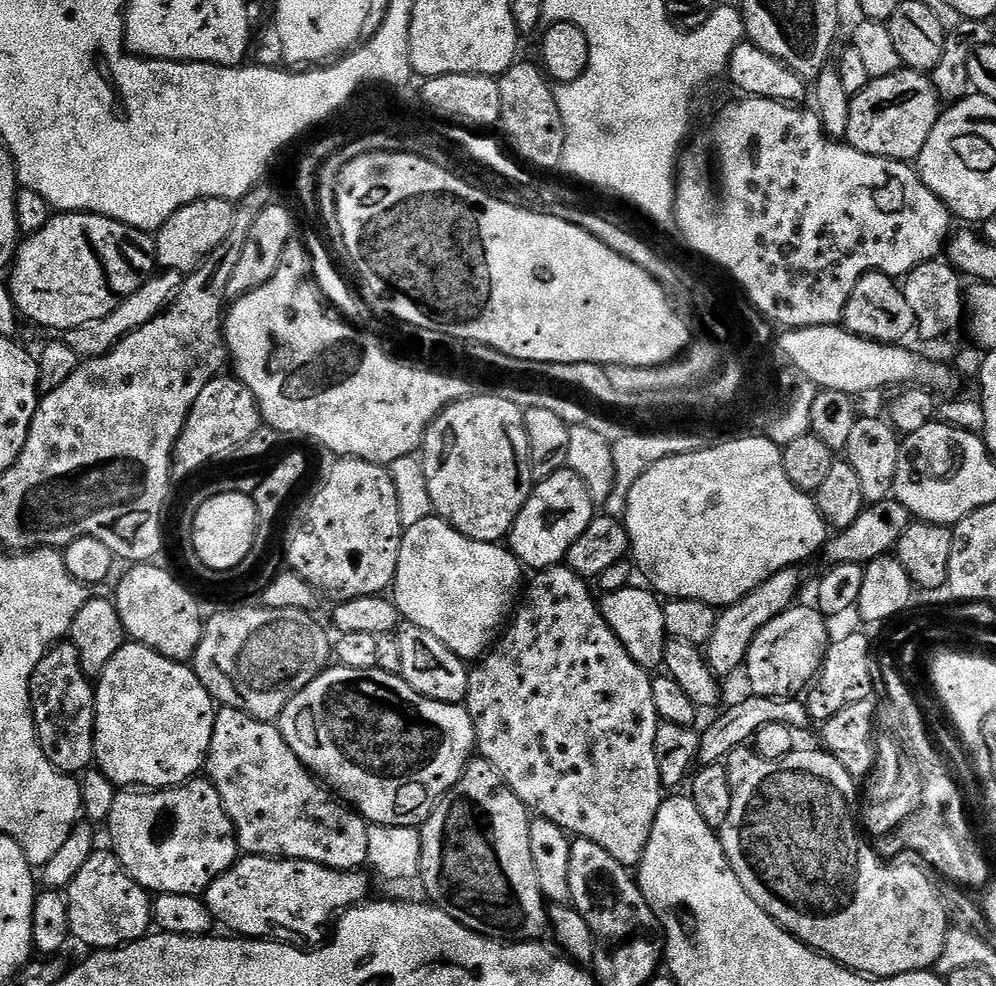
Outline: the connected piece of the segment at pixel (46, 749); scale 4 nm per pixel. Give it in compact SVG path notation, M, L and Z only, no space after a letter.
M57 642L38 662L30 678L32 717L42 754L60 772L80 774L94 764L94 722L96 690L93 681L78 662L78 652L71 642Z

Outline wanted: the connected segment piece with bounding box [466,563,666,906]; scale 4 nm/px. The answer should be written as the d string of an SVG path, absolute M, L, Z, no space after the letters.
M563 563L556 564L552 568L539 569L533 576L536 577L529 584L527 581L522 592L522 603L515 609L502 635L484 653L479 663L469 671L466 707L476 731L476 748L479 755L487 760L488 765L504 779L505 786L527 806L529 813L536 815L537 812L538 815L548 819L533 819L530 823L530 858L534 858L534 874L538 878L540 893L543 894L545 901L560 906L568 898L568 845L570 843L570 836L560 828L573 832L571 835L581 840L598 842L598 846L602 846L602 850L606 850L610 858L614 858L629 870L639 865L640 856L646 848L650 830L654 826L654 818L658 814L660 804L666 798L666 789L658 778L658 762L654 758L654 734L658 734L658 726L662 721L660 715L654 710L654 692L649 669L638 666L638 662L634 662L634 658L626 654L626 646L618 642L618 634L614 634L606 618L602 618L597 597L595 595L592 597L593 589L589 581L574 574L574 570L570 570Z

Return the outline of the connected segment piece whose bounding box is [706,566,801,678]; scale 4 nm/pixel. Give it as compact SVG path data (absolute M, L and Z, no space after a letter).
M796 566L778 570L778 574L766 578L766 582L762 582L756 589L746 594L746 598L729 604L717 615L714 632L710 634L706 645L708 666L717 677L725 678L724 676L738 671L739 668L741 671L742 665L748 659L748 648L759 634L760 628L769 624L774 618L778 618L778 614L793 607L795 600L792 599L800 588L800 571L801 569Z

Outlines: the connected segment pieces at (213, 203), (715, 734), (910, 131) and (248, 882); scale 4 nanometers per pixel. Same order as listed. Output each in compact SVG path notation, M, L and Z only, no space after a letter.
M206 198L195 200L179 208L168 219L160 231L155 233L156 262L161 269L187 274L202 263L205 256L210 254L230 234L230 226L234 226L236 209L233 201Z
M748 694L745 700L732 704L708 729L700 732L695 763L701 768L727 761L734 749L747 745L756 732L767 724L784 724L793 730L809 727L808 705L796 696L758 696Z
M901 70L886 78L869 79L868 85L850 99L850 126L846 140L852 147L862 150L862 154L912 162L919 157L922 146L926 146L926 138L930 138L930 130L934 130L941 111L942 101L925 73Z
M241 855L231 868L227 868L225 872L217 879L213 880L202 893L202 899L205 907L208 908L212 915L213 921L217 925L225 924L229 928L229 933L235 934L240 938L287 938L292 942L300 942L303 936L308 936L312 932L312 928L320 928L327 922L330 916L335 917L337 914L349 909L355 908L357 904L365 903L369 899L368 896L368 880L364 877L365 873L360 870L352 872L339 872L333 868L322 866L318 862L306 862L305 860L273 860L270 856L250 856Z

